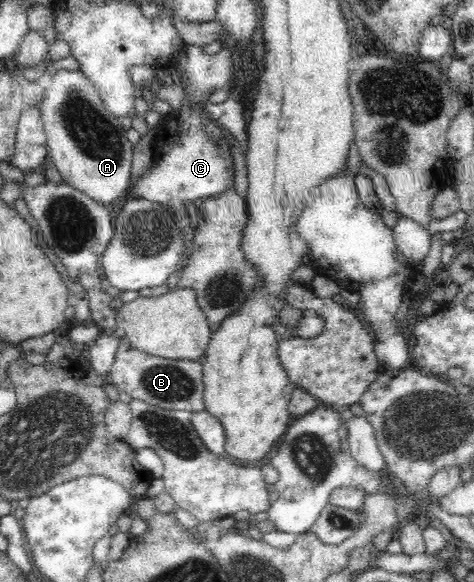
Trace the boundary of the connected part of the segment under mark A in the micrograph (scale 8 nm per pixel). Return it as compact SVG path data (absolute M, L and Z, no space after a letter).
M56 70L51 85L44 90L40 116L47 134L48 156L65 185L110 206L130 196L132 142L126 137L121 119L108 112L95 84L79 70Z

